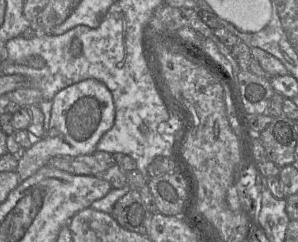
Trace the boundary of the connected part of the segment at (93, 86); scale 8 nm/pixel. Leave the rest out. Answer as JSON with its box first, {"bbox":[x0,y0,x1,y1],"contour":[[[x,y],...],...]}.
{"bbox":[16,78,114,181],"contour":[[[89,78],[62,89],[53,98],[49,130],[18,155],[16,172],[20,181],[34,175],[55,156],[78,156],[95,152],[100,138],[112,128],[114,121],[112,93],[102,82]]]}

